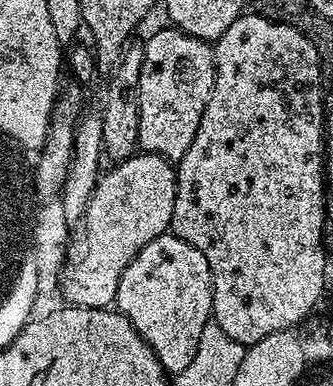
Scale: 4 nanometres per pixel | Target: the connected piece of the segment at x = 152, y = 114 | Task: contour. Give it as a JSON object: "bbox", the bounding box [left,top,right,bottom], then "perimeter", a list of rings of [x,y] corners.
{"bbox":[139,25,215,161],"perimeter":[[[166,25],[155,31],[142,44],[143,64],[139,78],[139,147],[146,154],[160,155],[163,159],[177,161],[185,157],[193,137],[197,137],[197,125],[209,105],[209,97],[215,88],[215,48],[206,39],[198,39],[179,30],[174,25]]]}

